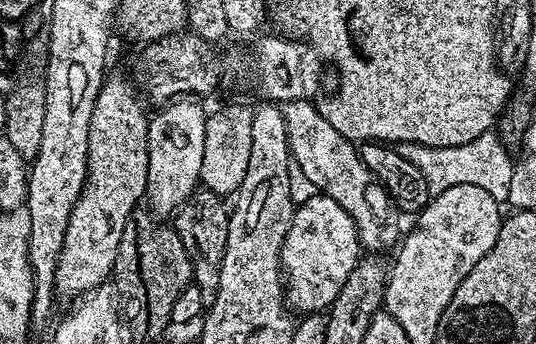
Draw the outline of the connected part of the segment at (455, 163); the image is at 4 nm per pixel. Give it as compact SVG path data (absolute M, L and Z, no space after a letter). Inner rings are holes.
M498 132L483 133L469 143L461 143L461 147L427 147L402 143L398 150L425 175L425 183L432 194L445 191L449 187L457 187L461 183L473 183L473 187L485 187L485 191L489 191L495 201L503 203L507 200L515 165L507 154L508 146L501 140Z

